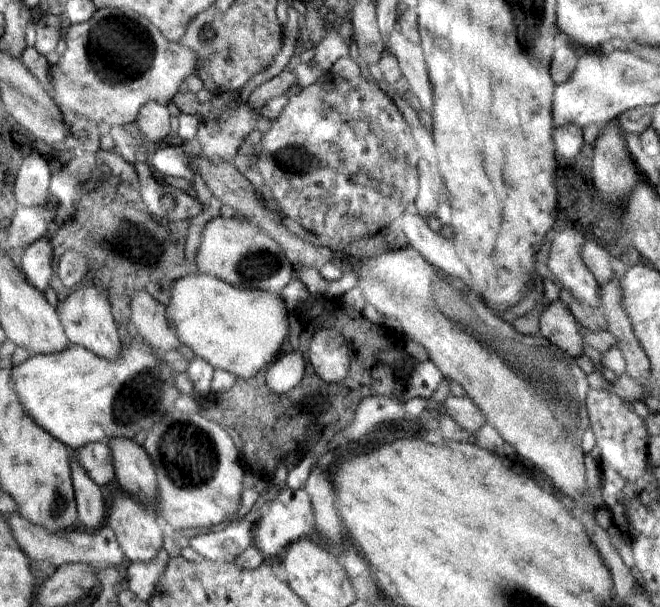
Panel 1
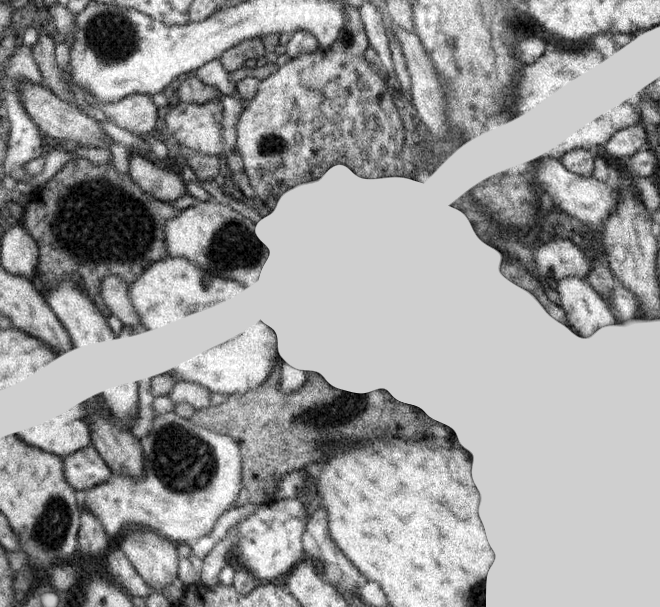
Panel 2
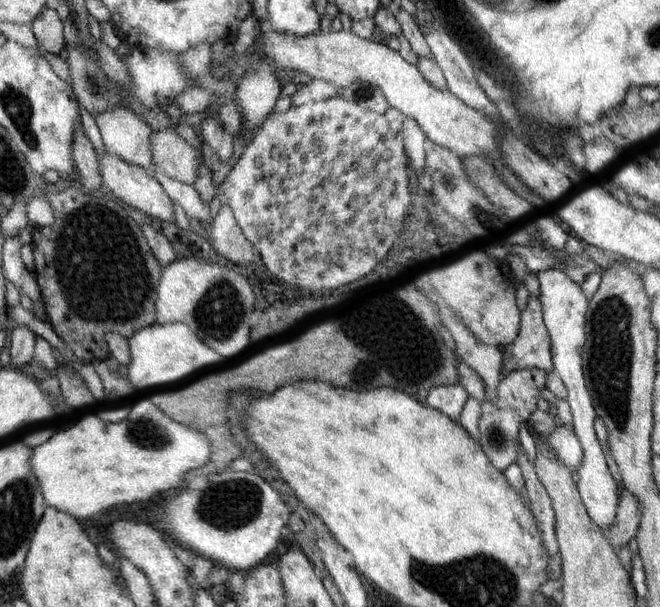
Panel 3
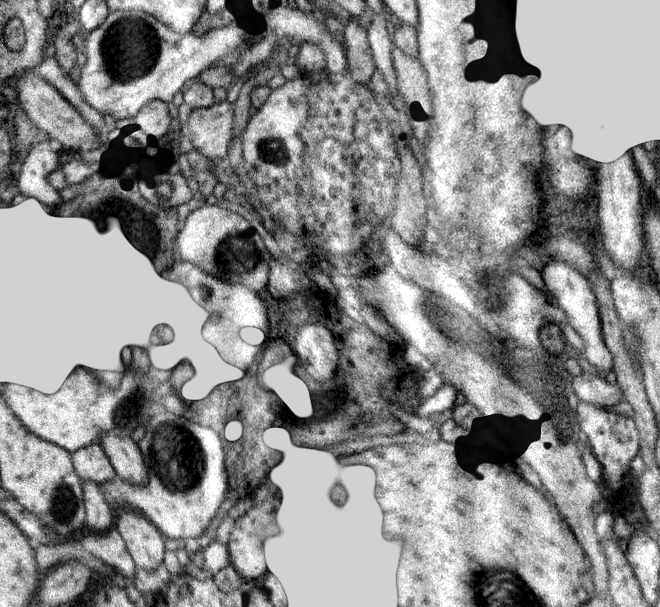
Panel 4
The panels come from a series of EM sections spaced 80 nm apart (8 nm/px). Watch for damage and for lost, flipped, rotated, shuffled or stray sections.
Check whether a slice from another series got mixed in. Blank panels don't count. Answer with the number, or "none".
none

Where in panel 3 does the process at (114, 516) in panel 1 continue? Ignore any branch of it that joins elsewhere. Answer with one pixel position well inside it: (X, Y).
(138, 540)

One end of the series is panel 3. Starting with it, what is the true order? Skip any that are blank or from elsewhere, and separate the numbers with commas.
3, 2, 4, 1

